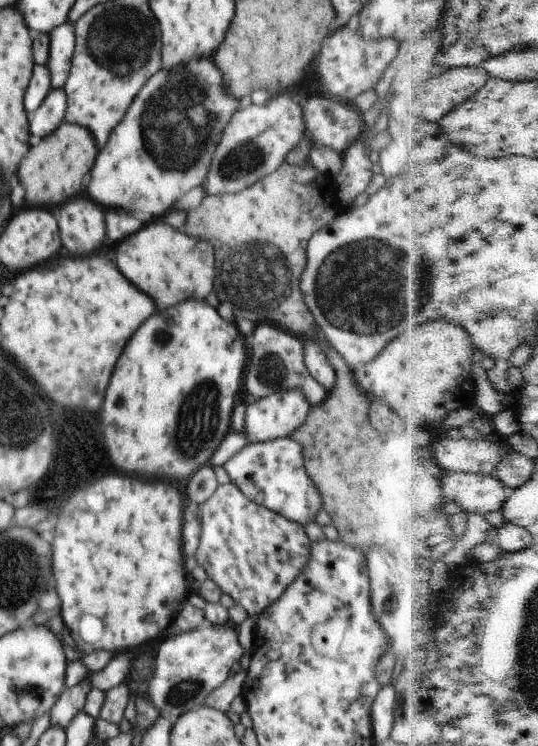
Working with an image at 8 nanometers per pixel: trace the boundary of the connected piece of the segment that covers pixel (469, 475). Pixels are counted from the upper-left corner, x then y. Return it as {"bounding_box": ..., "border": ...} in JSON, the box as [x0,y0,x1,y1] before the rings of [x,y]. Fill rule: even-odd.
{"bounding_box":[444,471,513,514],"border":[[[460,471],[457,473],[449,473],[444,479],[444,492],[450,503],[456,502],[461,505],[466,512],[490,514],[499,511],[505,507],[506,502],[513,493],[507,486],[494,474]]]}

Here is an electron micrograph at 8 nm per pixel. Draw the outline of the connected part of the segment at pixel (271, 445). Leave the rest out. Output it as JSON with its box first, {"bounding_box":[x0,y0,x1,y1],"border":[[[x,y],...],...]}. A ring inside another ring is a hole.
{"bounding_box":[223,437,324,527],"border":[[[290,437],[268,442],[249,442],[240,452],[236,452],[223,468],[246,498],[292,522],[302,524],[303,527],[314,523],[316,514],[324,506],[316,484],[306,472],[302,446]]]}

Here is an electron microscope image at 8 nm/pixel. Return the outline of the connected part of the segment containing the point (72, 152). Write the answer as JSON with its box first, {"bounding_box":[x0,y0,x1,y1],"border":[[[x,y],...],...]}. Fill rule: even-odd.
{"bounding_box":[18,120,98,206],"border":[[[66,120],[62,122],[58,130],[32,146],[28,156],[24,156],[18,166],[18,176],[26,190],[26,202],[32,206],[52,206],[64,202],[74,194],[80,194],[82,182],[86,174],[91,172],[98,151],[96,141],[87,128],[70,124]]]}

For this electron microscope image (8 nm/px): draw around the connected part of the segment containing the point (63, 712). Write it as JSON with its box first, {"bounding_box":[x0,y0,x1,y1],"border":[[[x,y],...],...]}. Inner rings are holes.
{"bounding_box":[50,678,90,730],"border":[[[85,678],[74,688],[64,689],[50,710],[50,726],[62,726],[64,730],[72,724],[76,714],[83,711],[86,696],[90,692],[90,680]]]}

